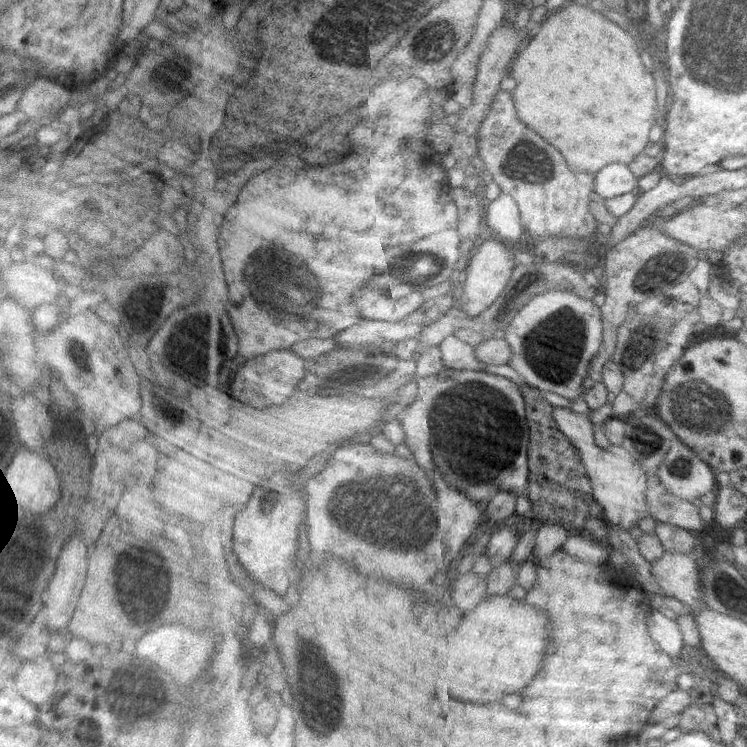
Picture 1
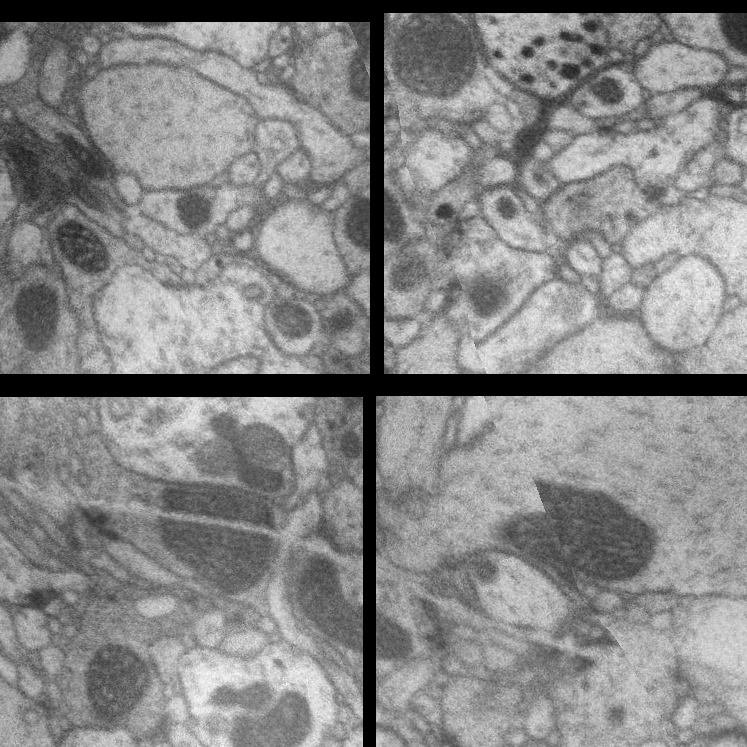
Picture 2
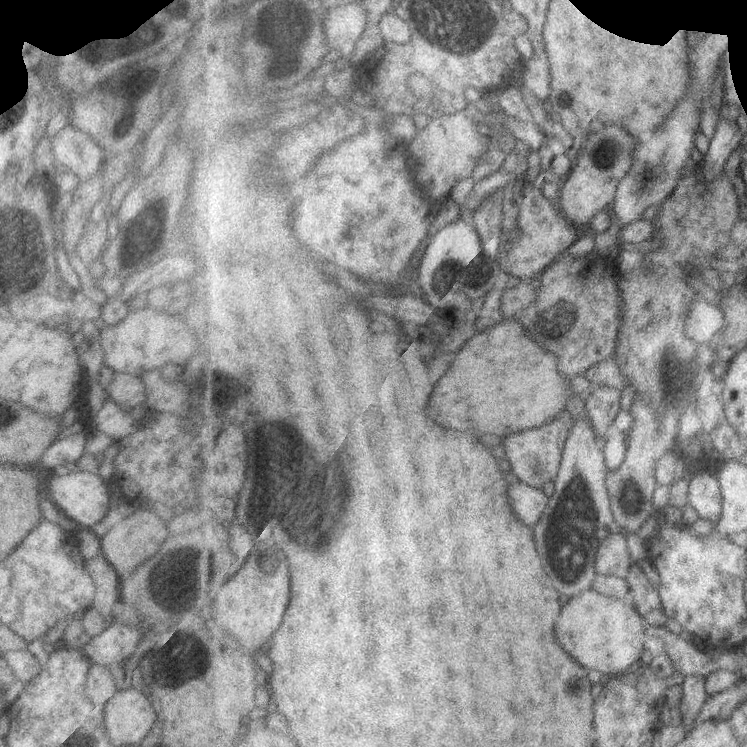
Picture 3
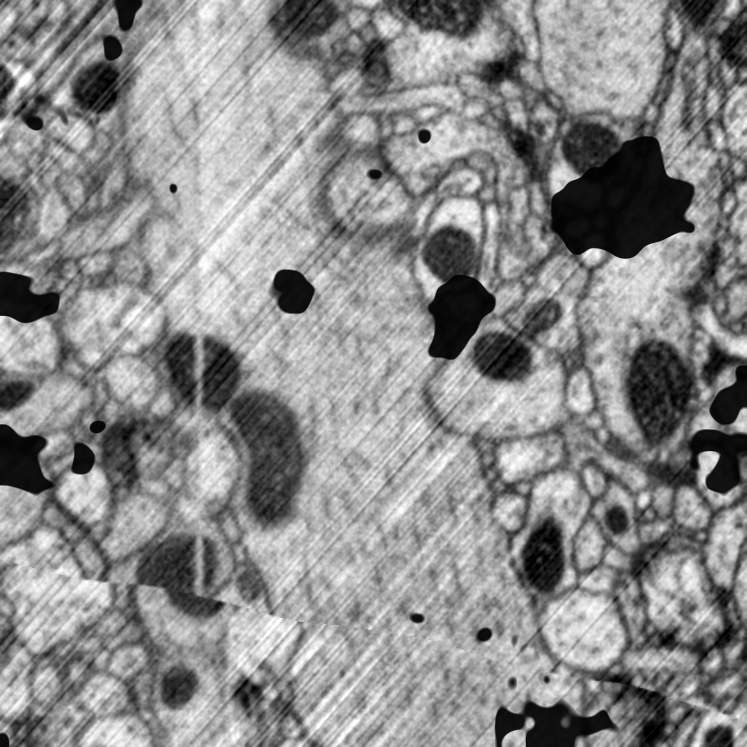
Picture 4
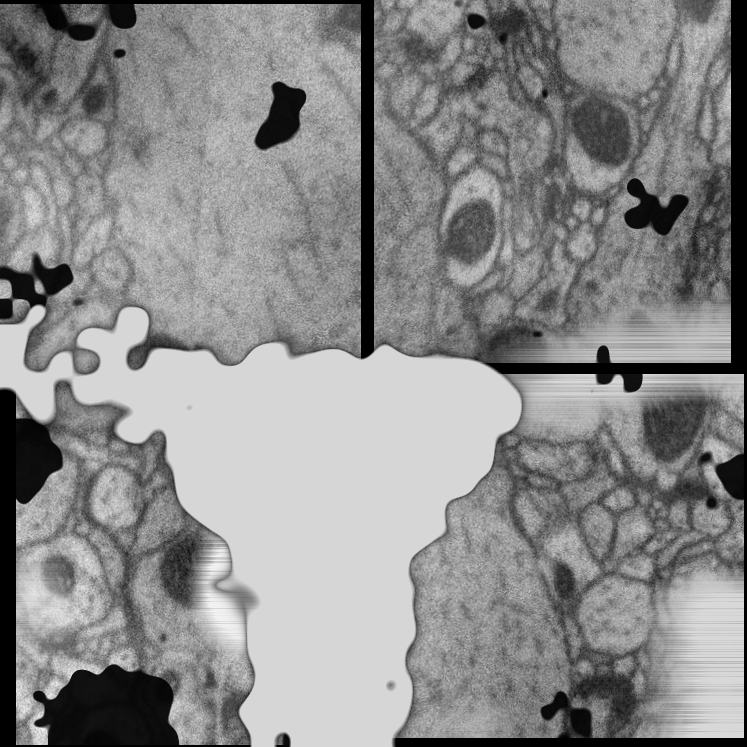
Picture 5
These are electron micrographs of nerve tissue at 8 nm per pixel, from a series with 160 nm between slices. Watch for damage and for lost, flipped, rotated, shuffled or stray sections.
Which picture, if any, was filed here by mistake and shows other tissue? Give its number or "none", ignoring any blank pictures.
none

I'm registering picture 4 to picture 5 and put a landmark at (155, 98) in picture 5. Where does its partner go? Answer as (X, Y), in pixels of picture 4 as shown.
(144, 87)

